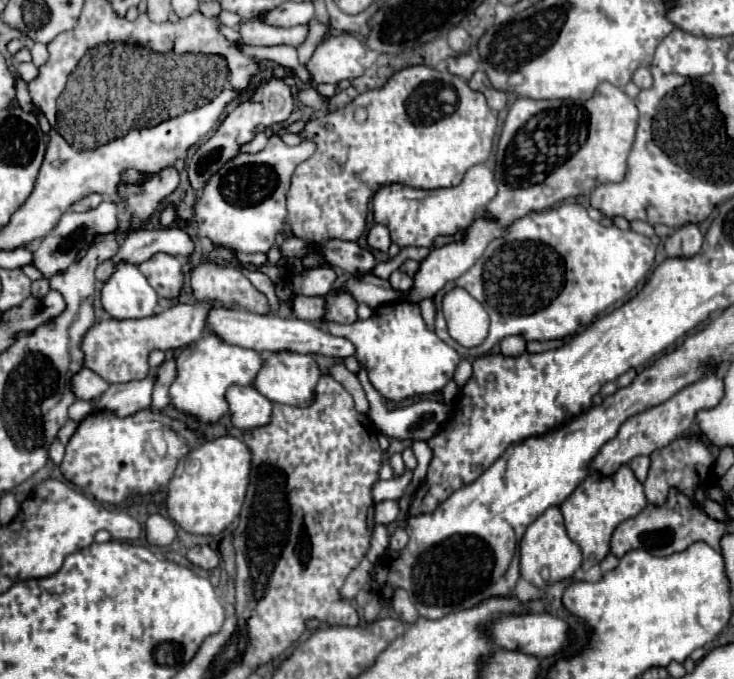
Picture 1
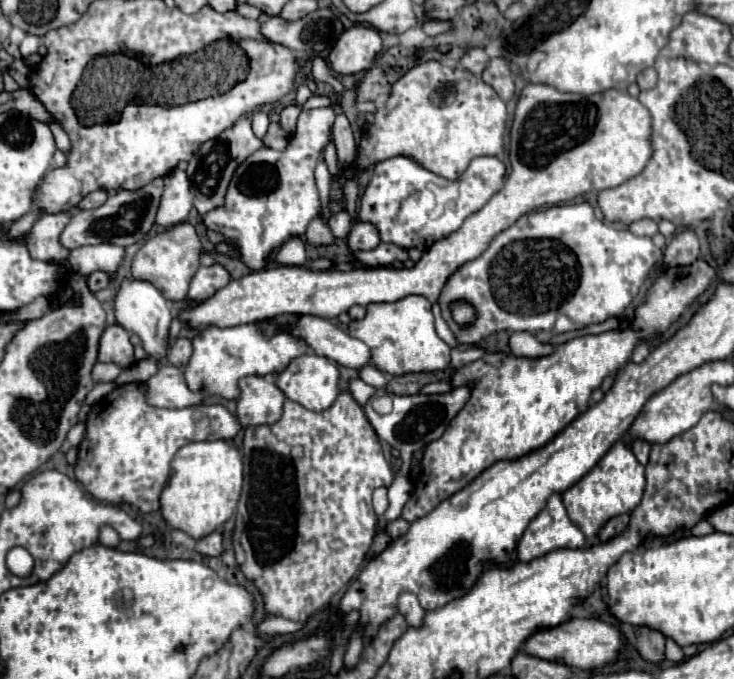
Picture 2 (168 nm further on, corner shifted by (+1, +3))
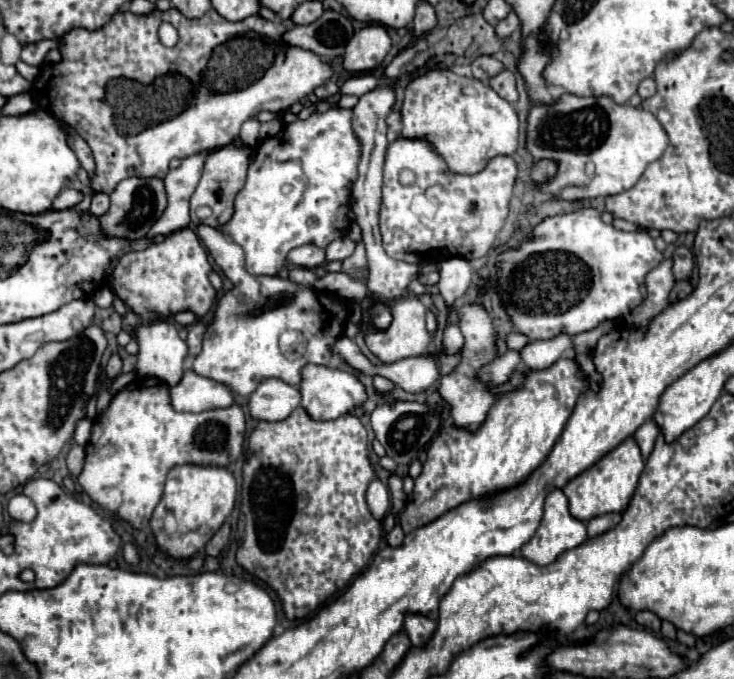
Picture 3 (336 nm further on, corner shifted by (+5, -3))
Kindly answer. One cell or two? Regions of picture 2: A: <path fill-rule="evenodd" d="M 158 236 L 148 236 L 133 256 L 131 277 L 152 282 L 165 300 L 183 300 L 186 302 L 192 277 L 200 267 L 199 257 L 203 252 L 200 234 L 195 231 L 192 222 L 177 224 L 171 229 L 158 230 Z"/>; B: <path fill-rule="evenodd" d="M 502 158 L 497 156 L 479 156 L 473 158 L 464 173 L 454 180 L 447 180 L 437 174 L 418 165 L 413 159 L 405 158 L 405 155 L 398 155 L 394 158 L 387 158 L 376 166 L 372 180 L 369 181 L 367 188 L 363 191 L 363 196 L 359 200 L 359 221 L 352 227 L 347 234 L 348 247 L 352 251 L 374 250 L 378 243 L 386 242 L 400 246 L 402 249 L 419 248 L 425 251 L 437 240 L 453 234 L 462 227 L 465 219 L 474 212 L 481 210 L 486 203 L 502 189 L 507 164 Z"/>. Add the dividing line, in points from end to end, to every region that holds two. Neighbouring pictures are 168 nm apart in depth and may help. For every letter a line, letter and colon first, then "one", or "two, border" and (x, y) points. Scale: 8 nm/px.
A: one
B: two, border (359, 221), (368, 221), (372, 224), (376, 228), (381, 241)

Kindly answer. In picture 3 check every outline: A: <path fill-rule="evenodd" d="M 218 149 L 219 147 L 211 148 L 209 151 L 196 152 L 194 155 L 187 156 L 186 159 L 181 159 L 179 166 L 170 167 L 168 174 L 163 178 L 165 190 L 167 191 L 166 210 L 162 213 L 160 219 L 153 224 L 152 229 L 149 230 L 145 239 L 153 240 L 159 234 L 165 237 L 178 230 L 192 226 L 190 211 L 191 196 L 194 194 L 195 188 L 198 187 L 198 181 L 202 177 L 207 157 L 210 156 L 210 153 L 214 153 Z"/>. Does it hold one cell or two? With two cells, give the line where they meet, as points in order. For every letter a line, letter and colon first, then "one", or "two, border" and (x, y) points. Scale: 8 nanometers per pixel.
A: one

